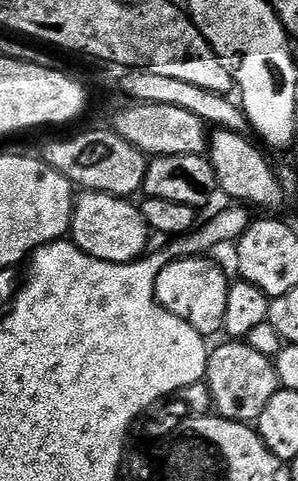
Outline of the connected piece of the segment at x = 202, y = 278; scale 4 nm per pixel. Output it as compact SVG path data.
M206 256L185 257L159 269L155 275L155 297L165 311L189 323L189 327L205 339L211 339L214 333L223 333L225 303L229 300L229 277L223 274L221 266L207 260L211 259Z

